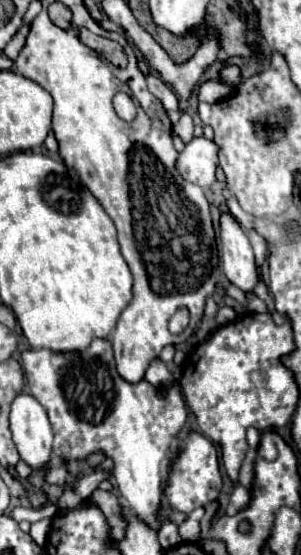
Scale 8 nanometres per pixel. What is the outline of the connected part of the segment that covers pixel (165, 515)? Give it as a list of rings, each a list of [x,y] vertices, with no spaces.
[[[165,498],[161,500],[161,506],[159,506],[159,512],[157,512],[157,518],[159,522],[175,522],[175,524],[181,524],[187,520],[187,514],[181,514],[177,510],[173,510],[171,506],[167,506]]]

